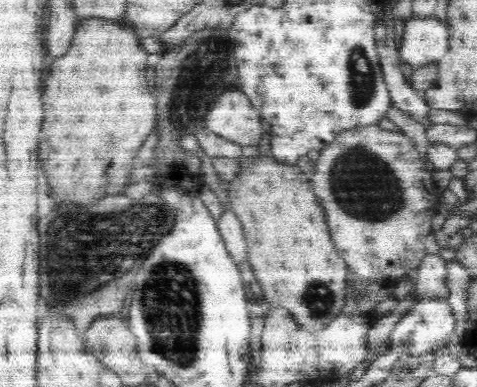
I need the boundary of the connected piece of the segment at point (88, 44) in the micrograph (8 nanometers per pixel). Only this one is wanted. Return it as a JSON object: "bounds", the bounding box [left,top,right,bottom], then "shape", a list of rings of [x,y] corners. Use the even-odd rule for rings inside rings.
{"bounds":[42,20,156,207],"shape":[[[86,20],[78,27],[70,51],[56,63],[64,79],[46,79],[42,97],[46,109],[44,131],[50,137],[46,153],[54,147],[62,149],[56,159],[42,159],[54,207],[64,203],[92,207],[106,197],[122,195],[131,185],[131,174],[138,173],[134,171],[138,149],[156,127],[154,98],[144,79],[147,54],[138,38],[129,26],[122,29],[114,21]]]}

